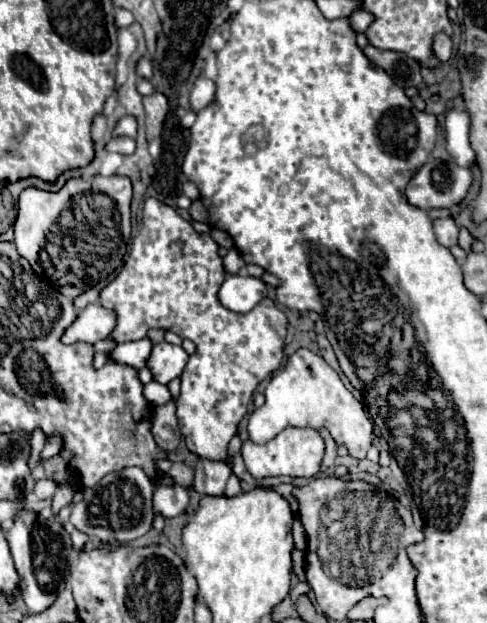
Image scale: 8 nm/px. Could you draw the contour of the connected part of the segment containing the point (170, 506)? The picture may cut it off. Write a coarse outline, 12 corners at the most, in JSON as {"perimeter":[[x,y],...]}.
{"perimeter":[[159,486],[153,512],[175,518],[185,512],[189,494],[183,486]]}

